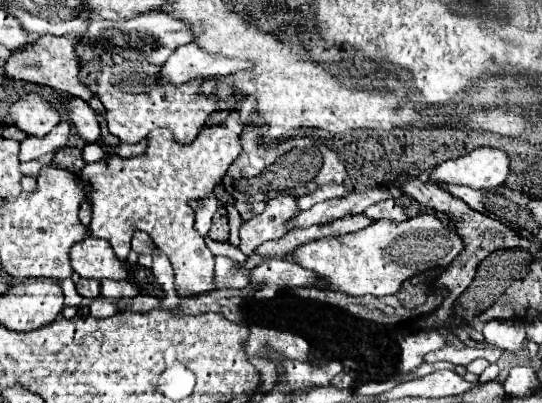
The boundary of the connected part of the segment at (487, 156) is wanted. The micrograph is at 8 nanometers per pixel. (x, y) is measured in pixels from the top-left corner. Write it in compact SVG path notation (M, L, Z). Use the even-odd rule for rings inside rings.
M480 146L466 156L446 160L432 170L430 180L462 184L470 188L496 188L510 174L510 160L504 150Z

